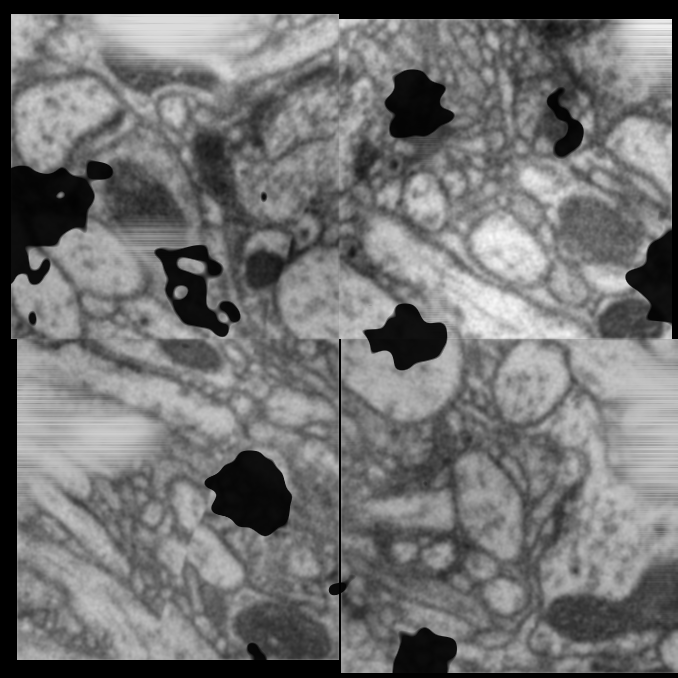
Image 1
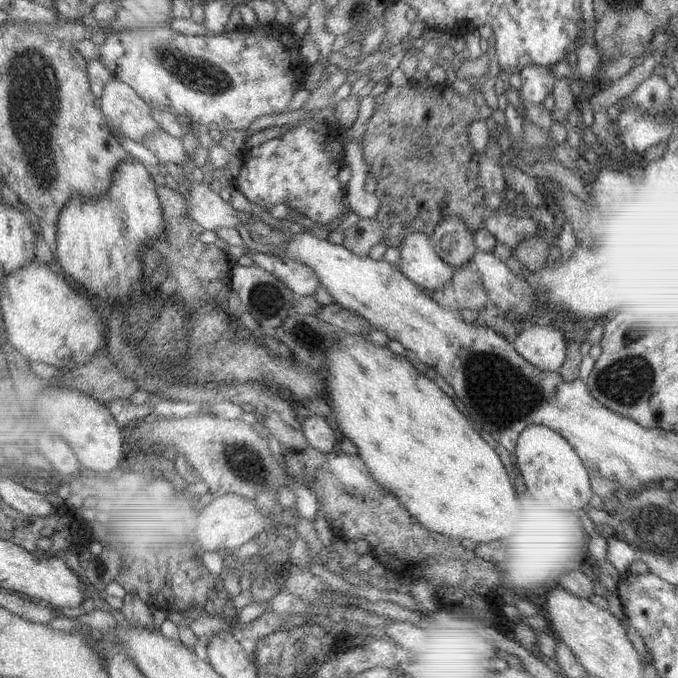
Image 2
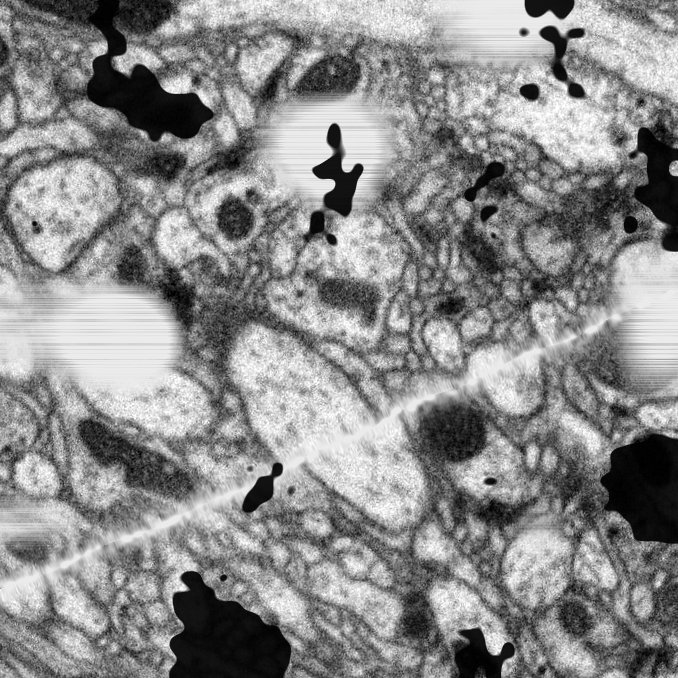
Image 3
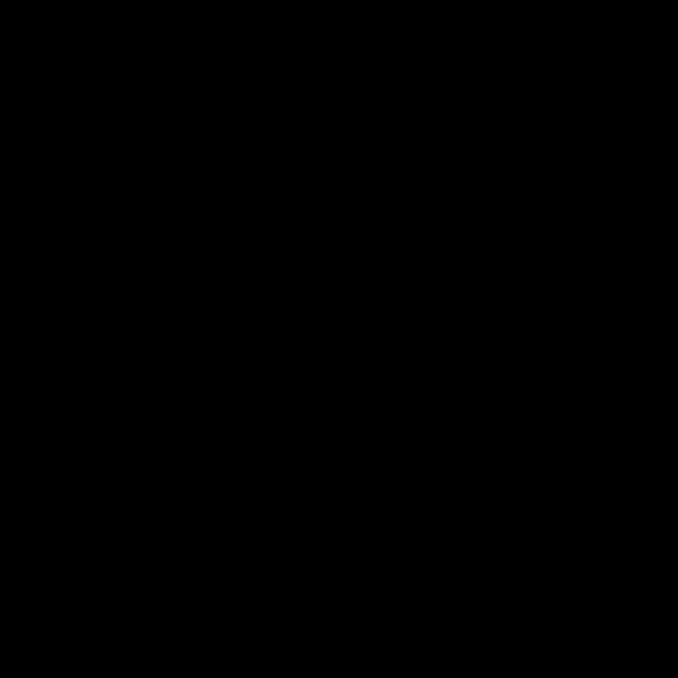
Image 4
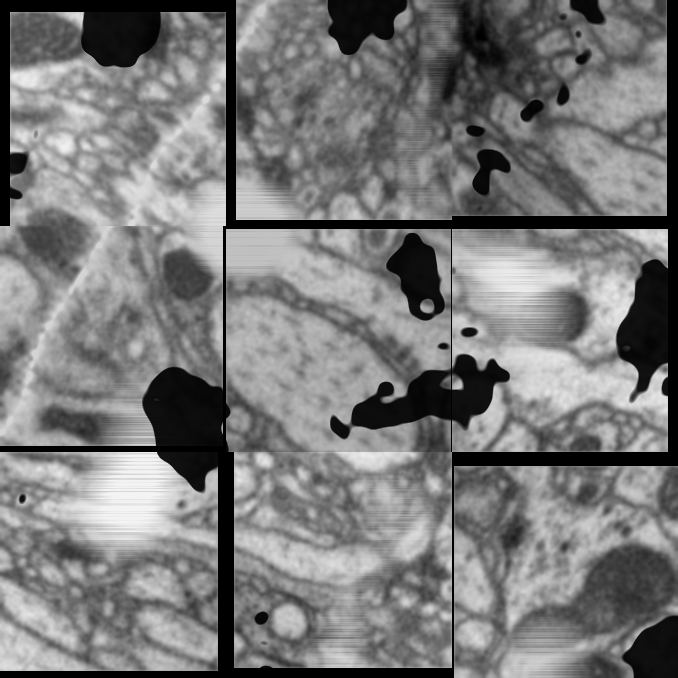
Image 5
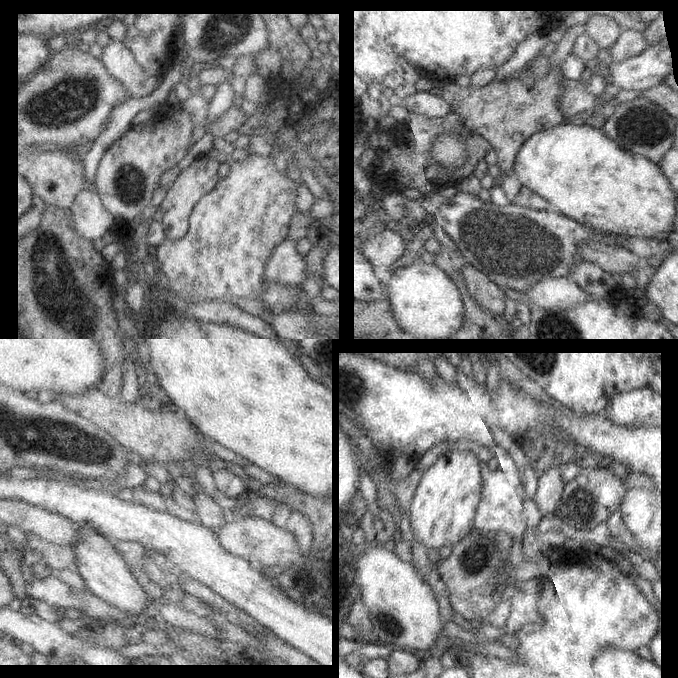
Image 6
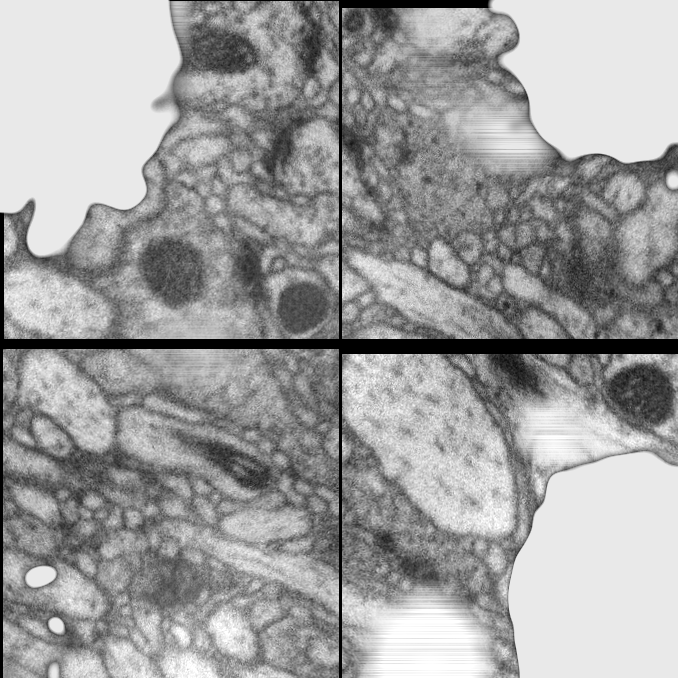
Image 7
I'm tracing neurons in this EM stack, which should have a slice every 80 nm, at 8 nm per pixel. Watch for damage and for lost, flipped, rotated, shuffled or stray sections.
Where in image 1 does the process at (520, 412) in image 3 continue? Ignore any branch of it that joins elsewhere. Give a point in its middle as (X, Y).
(505, 248)

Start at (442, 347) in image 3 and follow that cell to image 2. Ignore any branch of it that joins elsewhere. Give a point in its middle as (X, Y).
(419, 264)

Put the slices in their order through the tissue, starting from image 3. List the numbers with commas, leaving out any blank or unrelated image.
3, 6, 1, 5, 7, 2

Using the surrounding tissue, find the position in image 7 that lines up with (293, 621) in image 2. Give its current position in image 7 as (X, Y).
(311, 612)

